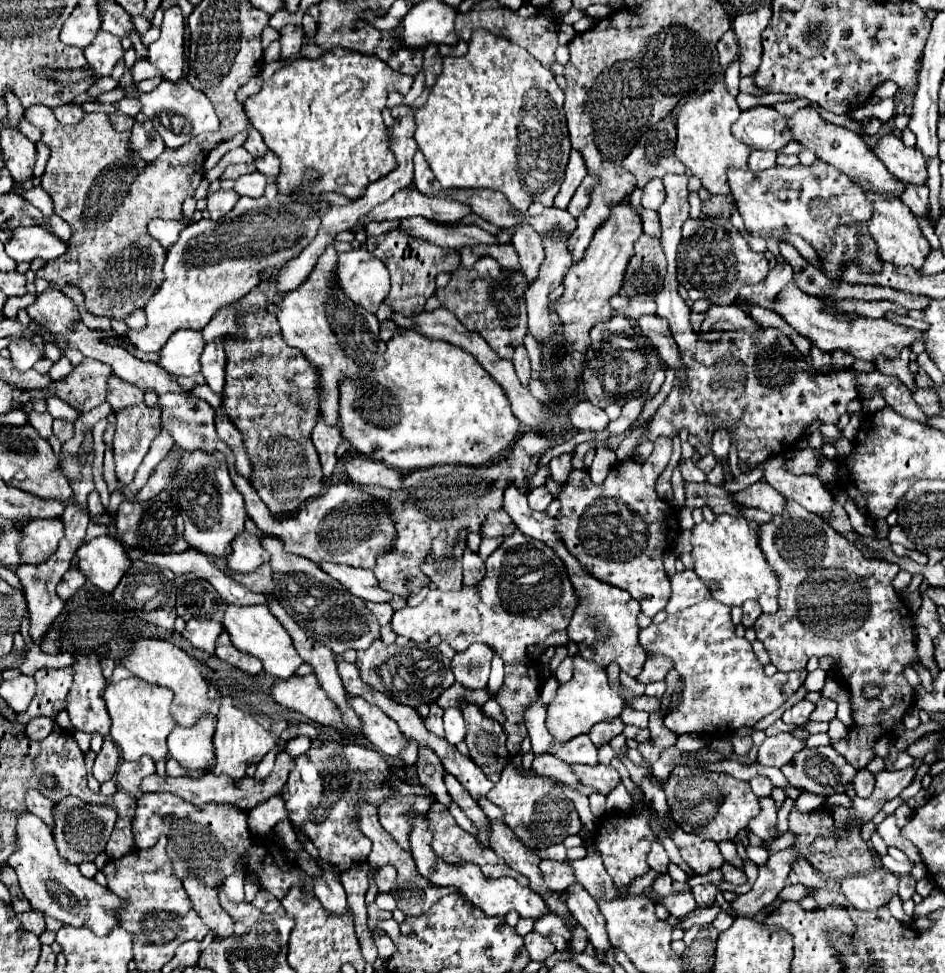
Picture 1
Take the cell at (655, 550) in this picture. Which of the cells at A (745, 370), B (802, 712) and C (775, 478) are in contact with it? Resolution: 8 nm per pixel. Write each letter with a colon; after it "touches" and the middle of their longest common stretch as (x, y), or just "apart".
A: touches (663, 437)
B: apart
C: apart

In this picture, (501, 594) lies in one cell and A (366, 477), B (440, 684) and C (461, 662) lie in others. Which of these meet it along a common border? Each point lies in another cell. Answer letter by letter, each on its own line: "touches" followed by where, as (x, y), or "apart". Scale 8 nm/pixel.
A: apart
B: touches (417, 642)
C: touches (478, 643)

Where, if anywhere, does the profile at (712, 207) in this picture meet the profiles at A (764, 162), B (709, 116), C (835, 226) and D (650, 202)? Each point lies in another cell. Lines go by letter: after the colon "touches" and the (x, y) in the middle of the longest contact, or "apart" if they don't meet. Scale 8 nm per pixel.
A: apart
B: touches (721, 194)
C: touches (734, 199)
D: apart

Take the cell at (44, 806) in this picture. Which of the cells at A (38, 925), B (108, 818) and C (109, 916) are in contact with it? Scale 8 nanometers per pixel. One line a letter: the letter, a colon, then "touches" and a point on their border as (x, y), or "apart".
A: apart
B: touches (54, 815)
C: touches (40, 819)

